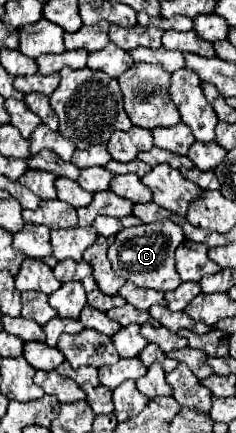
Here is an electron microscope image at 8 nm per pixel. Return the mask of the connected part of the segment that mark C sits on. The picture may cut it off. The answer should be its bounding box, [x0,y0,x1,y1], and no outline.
[108,220,184,292]

